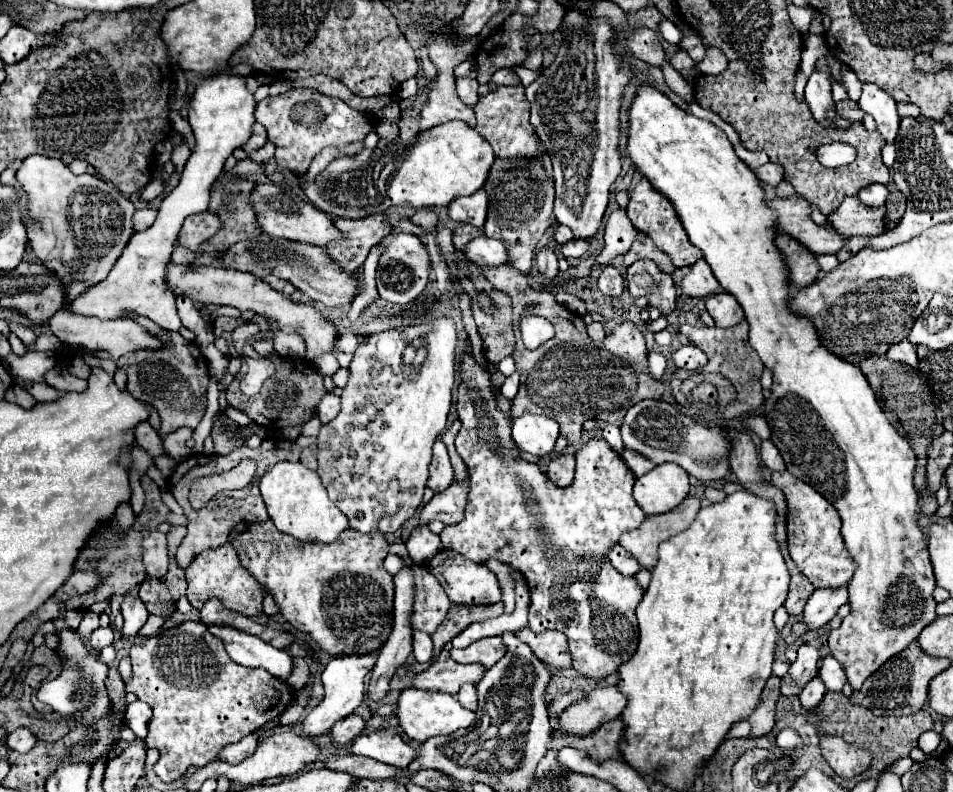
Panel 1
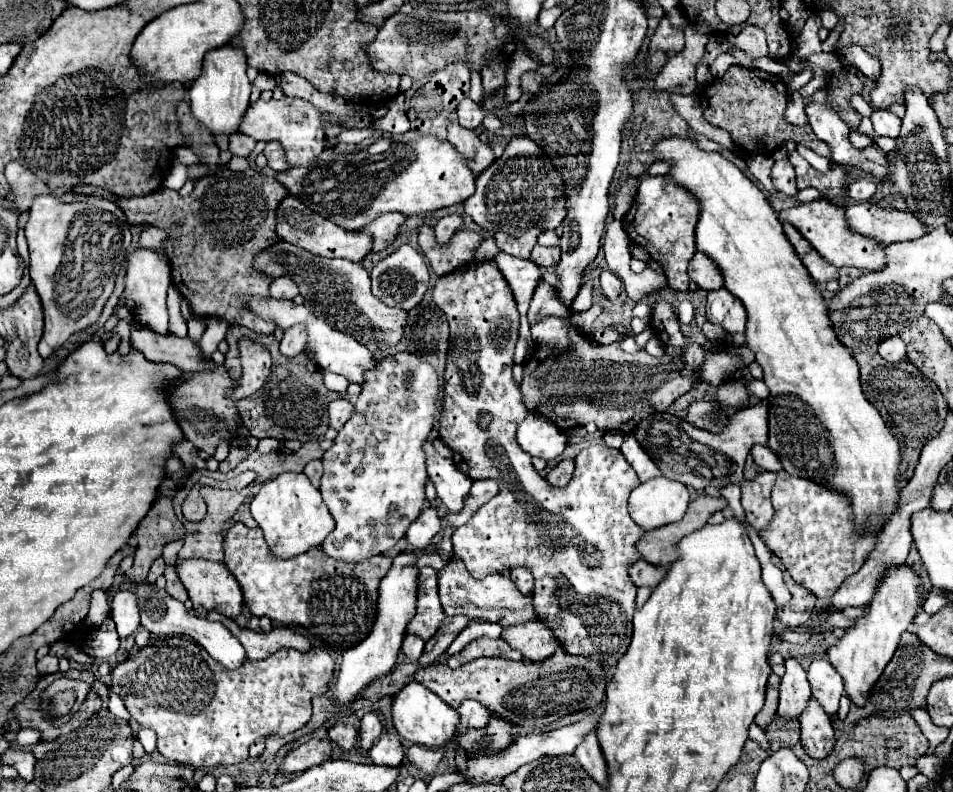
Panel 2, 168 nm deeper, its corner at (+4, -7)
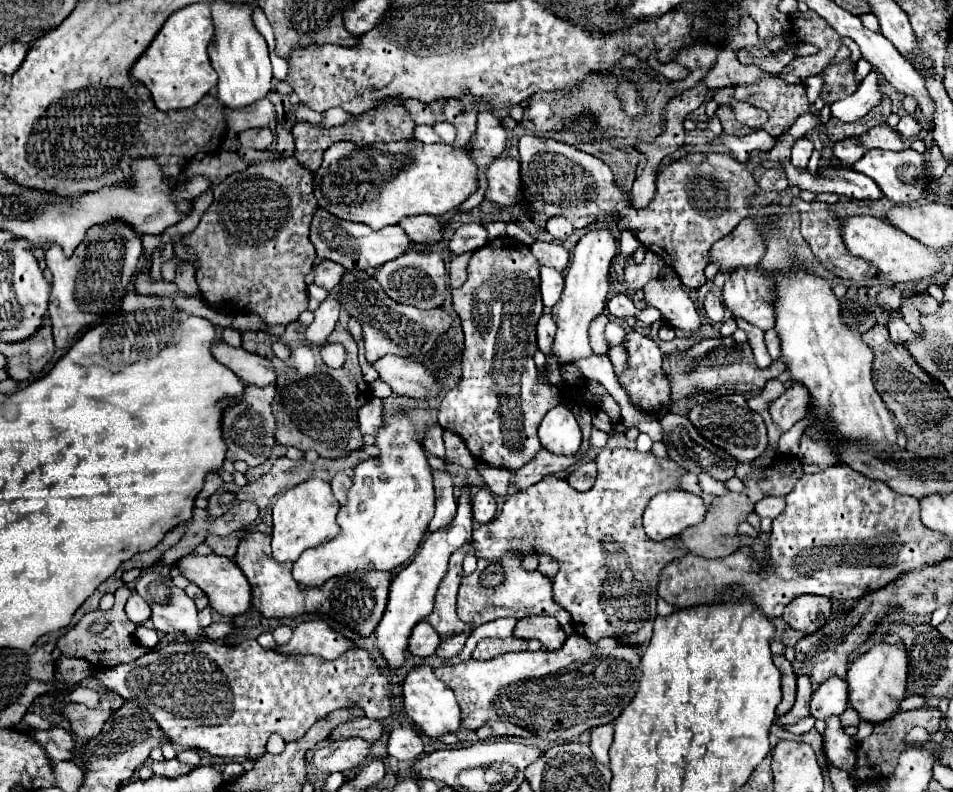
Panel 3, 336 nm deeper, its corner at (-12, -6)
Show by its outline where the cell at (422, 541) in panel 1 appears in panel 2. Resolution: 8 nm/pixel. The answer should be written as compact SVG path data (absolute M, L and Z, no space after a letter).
M432 505L424 507L422 513L418 515L418 519L408 527L406 531L406 539L408 543L418 549L418 551L424 551L430 547L432 543L432 537L442 529L442 523L440 523L440 517L436 513L436 509Z

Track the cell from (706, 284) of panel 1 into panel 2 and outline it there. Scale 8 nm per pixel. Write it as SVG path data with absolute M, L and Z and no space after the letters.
M696 251L690 265L688 265L690 279L696 281L696 285L704 291L714 291L724 287L724 277L720 273L720 267L702 251Z

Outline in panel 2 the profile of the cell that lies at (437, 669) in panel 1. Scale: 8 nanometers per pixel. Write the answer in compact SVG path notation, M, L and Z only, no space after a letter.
M562 647L556 649L554 655L550 655L544 661L510 661L510 659L502 659L502 657L482 657L482 659L474 659L458 669L450 669L444 663L438 665L430 665L430 667L420 667L414 673L414 679L418 683L422 683L424 687L428 687L432 693L436 693L446 705L458 709L462 701L466 699L476 699L480 701L492 715L514 723L518 727L524 729L524 733L532 735L532 733L540 733L546 725L572 715L576 711L582 709L594 709L602 703L604 695L606 695L606 685L608 685L608 671L602 669L602 665L592 659L592 657L576 657L570 653L566 653Z

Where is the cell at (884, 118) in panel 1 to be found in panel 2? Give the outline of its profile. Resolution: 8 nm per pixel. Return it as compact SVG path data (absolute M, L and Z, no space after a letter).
M878 109L872 113L872 123L874 123L874 131L876 135L886 135L886 137L898 137L900 133L900 119L896 115L892 115L886 109Z

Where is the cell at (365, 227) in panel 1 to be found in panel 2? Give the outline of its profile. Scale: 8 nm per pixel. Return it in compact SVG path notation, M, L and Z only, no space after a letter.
M384 213L380 217L376 217L376 221L372 221L370 225L366 225L362 231L372 233L374 237L374 253L386 249L388 245L392 245L396 241L396 235L402 227L402 223L406 221L404 215L400 213Z

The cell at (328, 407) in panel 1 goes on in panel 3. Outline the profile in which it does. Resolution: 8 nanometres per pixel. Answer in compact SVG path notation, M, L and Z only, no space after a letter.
M370 398L358 412L358 426L362 434L376 436L378 428L382 426L382 400Z

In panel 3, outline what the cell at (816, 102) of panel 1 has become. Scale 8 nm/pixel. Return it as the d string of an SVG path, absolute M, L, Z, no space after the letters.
M872 148L872 150L866 150L864 156L858 162L854 162L852 168L856 172L870 176L880 186L884 196L890 198L894 204L912 204L918 198L922 198L924 188L926 188L924 178L928 178L928 172L924 168L924 158L922 158L922 154L918 154L912 148L906 148L906 150L900 150L900 152Z

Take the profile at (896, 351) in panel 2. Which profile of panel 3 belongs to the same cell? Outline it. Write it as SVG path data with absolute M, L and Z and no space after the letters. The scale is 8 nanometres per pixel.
M894 314L890 318L888 330L890 330L890 336L892 336L894 344L902 344L904 346L904 344L908 344L908 342L912 342L916 338L916 334L908 328L908 324L902 320L900 314Z

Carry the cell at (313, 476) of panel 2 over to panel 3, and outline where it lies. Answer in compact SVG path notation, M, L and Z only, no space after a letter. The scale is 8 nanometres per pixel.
M336 472L336 476L332 478L330 486L332 486L332 492L334 492L336 500L342 504L342 502L344 502L344 494L346 494L346 490L350 488L350 478L348 478L344 472Z

